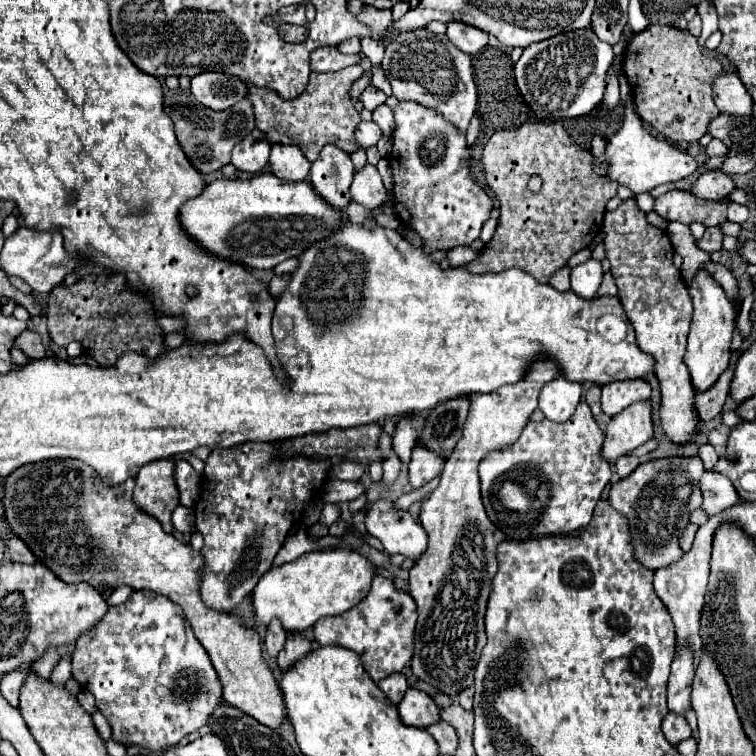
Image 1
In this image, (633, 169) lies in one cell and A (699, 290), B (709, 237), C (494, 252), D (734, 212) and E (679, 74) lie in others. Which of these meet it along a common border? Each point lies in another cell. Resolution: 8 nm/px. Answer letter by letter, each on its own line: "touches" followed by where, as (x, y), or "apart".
A: apart
B: apart
C: touches (610, 179)
D: apart
E: touches (649, 127)

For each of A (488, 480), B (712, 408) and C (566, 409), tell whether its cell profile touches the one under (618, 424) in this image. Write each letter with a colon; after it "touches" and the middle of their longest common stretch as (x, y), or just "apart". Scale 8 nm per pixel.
A: touches (601, 448)
B: apart
C: apart

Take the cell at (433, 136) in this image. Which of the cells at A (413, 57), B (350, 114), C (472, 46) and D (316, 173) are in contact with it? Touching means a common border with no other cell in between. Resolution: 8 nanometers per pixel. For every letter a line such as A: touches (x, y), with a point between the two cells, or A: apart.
A: touches (435, 111)
B: apart
C: apart
D: apart

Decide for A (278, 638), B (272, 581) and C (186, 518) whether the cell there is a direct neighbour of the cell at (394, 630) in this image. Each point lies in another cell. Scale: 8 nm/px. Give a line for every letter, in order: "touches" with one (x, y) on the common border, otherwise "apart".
A: apart
B: touches (350, 607)
C: apart

